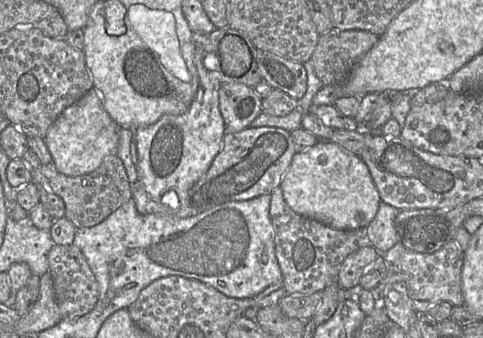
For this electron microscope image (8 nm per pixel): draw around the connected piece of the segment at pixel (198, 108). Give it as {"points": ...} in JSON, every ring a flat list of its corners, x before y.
{"points":[[194,34,194,63,199,76,196,96,189,109,180,115,164,115,152,125,134,130,138,155,138,180,146,193,156,202,161,202,164,192,174,190,179,198,209,169,219,153,226,134,225,122,219,108,219,90,222,82,218,71,209,71,204,66,204,53,209,35]]}

